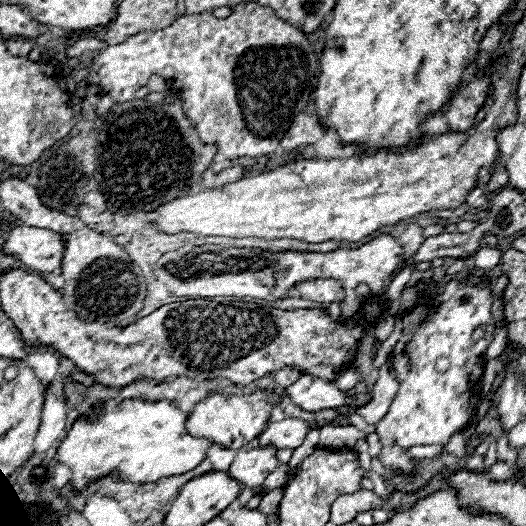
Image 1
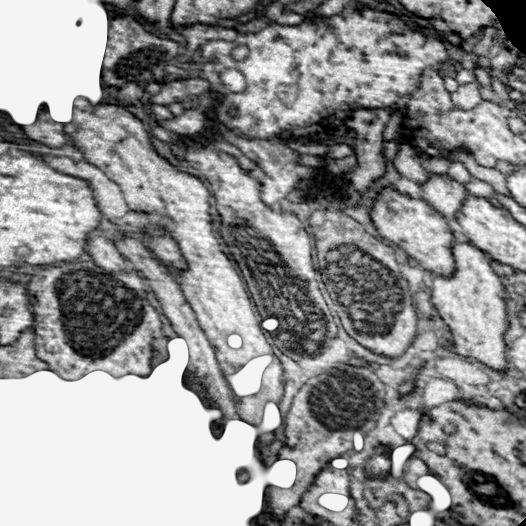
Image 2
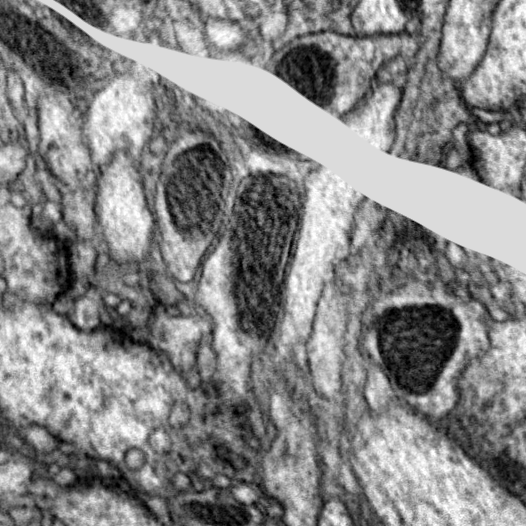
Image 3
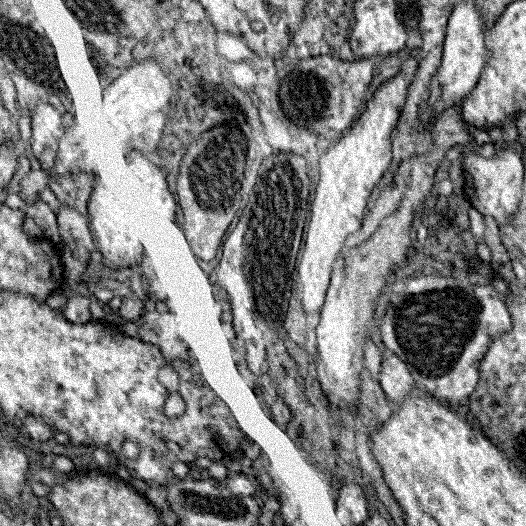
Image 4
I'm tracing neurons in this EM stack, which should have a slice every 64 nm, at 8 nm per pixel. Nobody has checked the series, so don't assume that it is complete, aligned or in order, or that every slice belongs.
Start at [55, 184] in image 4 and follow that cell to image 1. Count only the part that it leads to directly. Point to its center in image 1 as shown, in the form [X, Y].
[203, 498]

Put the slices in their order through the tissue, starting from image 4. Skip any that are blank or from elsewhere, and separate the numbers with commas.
4, 3, 2, 1

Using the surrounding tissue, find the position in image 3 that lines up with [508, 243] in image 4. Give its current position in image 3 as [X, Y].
[485, 269]

